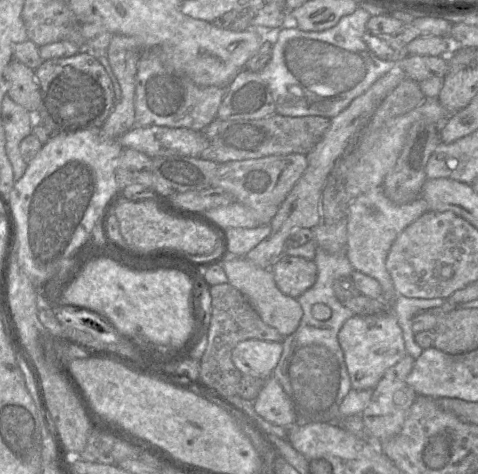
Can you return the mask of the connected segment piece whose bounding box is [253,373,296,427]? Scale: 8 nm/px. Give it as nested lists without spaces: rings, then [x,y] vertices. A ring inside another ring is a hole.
[[[273,373],[265,379],[265,384],[253,405],[255,411],[272,424],[280,427],[295,424],[296,414],[291,401]]]

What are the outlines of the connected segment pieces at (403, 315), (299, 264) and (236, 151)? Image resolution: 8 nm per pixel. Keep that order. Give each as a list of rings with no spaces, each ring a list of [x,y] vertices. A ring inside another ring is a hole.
[[[397,295],[393,300],[393,313],[397,323],[402,330],[404,345],[407,353],[414,359],[417,359],[424,349],[422,349],[414,340],[415,333],[411,328],[412,318],[420,311],[442,307],[446,299],[419,299],[408,298],[402,295]]]
[[[282,255],[270,268],[279,290],[298,298],[317,280],[317,266],[313,260]]]
[[[273,114],[254,120],[221,120],[215,118],[202,132],[209,146],[201,157],[218,164],[256,159],[270,155],[307,154],[323,137],[330,119],[322,116],[291,117]]]

